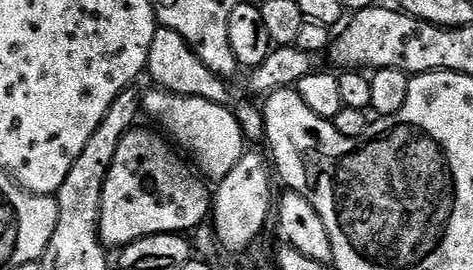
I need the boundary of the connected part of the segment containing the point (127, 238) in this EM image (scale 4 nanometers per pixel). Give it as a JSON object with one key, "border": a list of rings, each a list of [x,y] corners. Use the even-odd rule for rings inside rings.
{"border":[[[132,128],[121,140],[121,144],[117,144],[117,156],[113,156],[109,176],[105,176],[99,213],[99,236],[104,247],[107,248],[112,248],[111,246],[122,248],[145,236],[194,231],[196,226],[208,221],[211,213],[213,194],[209,186],[207,190],[208,183],[184,161],[180,151],[162,133],[159,135],[151,130],[139,129]]]}

